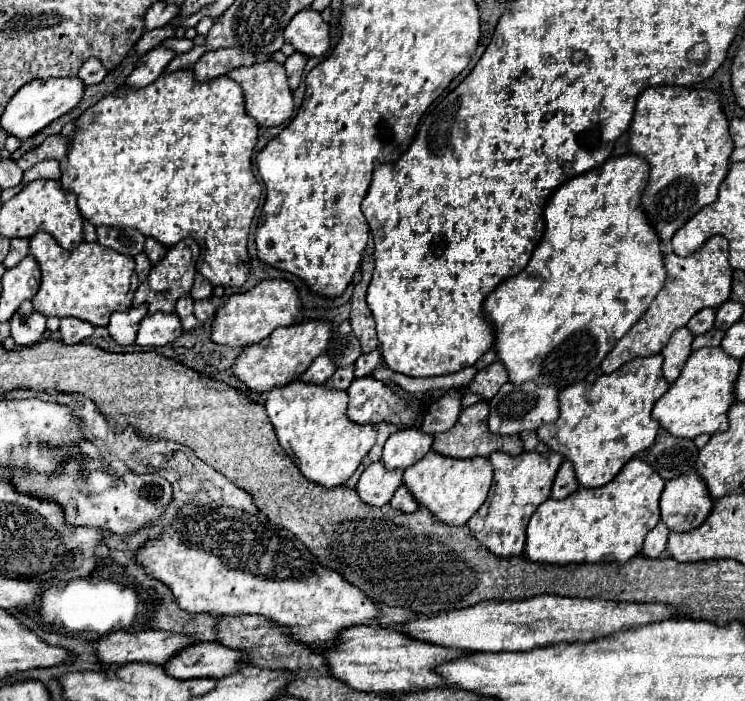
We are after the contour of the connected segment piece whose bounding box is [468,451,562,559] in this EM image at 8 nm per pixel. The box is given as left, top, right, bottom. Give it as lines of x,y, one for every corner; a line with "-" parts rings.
554,451
546,453
522,453
518,457
506,453
490,455
490,463
494,467
492,491
490,491
490,505
484,517
472,517
468,521
470,533
494,555
510,559
522,555
524,551
524,537
526,527
532,513
550,497
554,475
562,463
562,455

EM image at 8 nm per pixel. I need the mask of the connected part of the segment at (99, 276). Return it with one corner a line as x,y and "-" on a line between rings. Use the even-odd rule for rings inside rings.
42,231
30,239
30,255
38,261
42,271
42,283
32,299
32,305
46,317
78,317
92,325
108,325
114,311
126,311
132,305
132,295
138,283
132,281
134,259
128,255
88,241
82,241
76,249
66,251

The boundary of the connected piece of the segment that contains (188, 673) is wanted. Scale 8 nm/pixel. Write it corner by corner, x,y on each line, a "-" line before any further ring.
198,643
186,647
182,655
176,655
170,663
164,665
168,675
178,679
194,677
228,677
242,669
242,651
222,647
222,643

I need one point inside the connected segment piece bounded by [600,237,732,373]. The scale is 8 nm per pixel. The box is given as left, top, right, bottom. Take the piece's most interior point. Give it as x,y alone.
704,279

